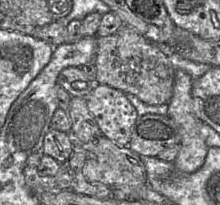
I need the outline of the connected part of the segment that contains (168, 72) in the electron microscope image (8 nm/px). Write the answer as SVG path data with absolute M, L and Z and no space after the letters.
M122 26L108 36L96 36L95 82L131 93L147 105L168 104L174 87L174 67L168 57L137 30Z

